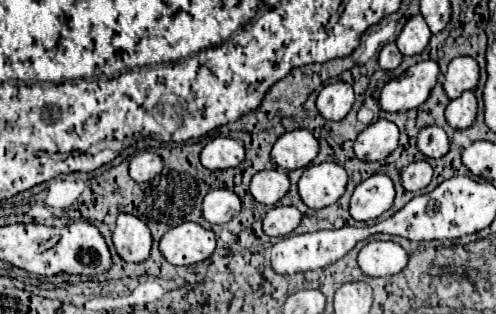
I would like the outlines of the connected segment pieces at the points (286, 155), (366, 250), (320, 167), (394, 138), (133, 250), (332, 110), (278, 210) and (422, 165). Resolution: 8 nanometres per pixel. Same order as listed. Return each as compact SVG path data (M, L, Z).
M292 130L278 138L272 148L272 160L282 170L306 168L318 154L318 140L308 130Z
M388 240L388 242L368 242L358 254L358 266L366 276L392 276L404 270L408 262L406 250Z
M322 162L308 166L298 182L298 192L308 208L326 208L346 190L348 174L340 164Z
M376 120L356 138L354 152L360 160L384 160L398 146L398 128L390 120Z
M120 214L112 234L116 252L126 262L144 262L150 256L152 234L150 228L136 216Z
M334 82L322 88L316 106L326 120L342 120L354 104L354 90L346 82Z
M276 206L264 216L264 232L268 236L286 236L298 228L302 214L294 206Z
M412 162L402 170L402 186L410 192L418 192L430 184L432 174L434 172L428 162Z

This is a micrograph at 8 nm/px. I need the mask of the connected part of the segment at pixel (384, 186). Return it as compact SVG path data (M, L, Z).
M374 174L356 186L350 200L350 214L358 222L370 222L390 210L394 202L394 184L386 174Z

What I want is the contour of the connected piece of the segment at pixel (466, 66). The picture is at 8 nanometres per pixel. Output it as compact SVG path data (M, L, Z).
M460 56L448 64L448 72L444 78L444 90L450 98L458 98L466 90L476 90L480 80L478 62L470 56Z

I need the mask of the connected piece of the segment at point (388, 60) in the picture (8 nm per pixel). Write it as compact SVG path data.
M392 42L392 44L386 44L386 46L380 50L380 56L378 56L380 68L384 68L384 70L394 70L394 68L400 66L400 62L402 62L402 54L400 54L400 50L396 48L394 42Z

